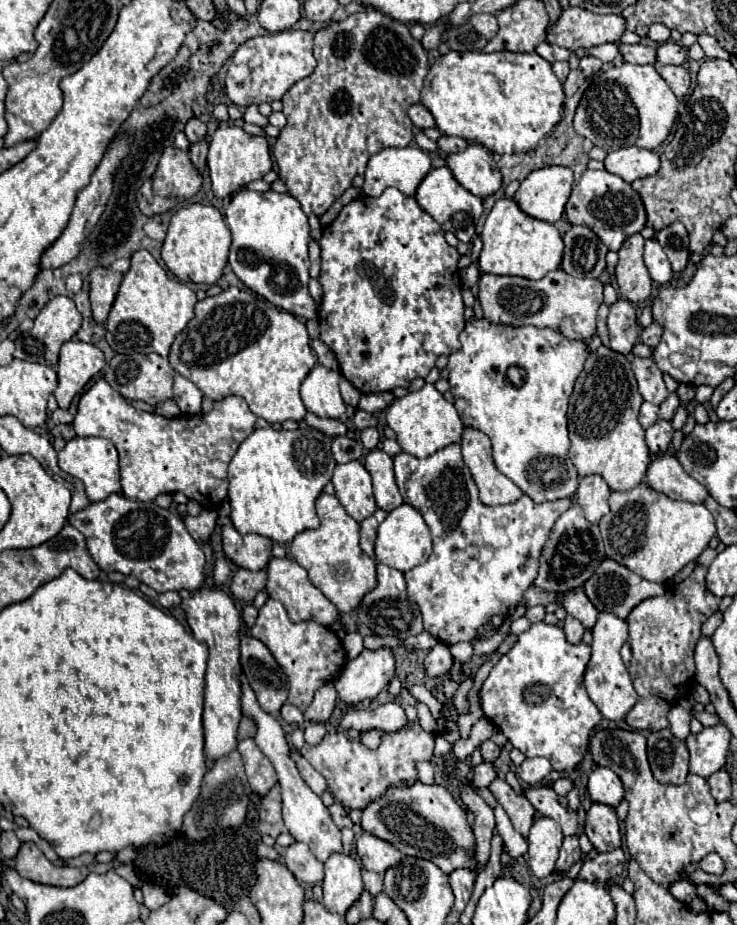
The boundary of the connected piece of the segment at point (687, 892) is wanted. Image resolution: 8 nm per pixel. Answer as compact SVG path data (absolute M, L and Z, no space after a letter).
M676 881L672 887L670 887L672 895L682 901L684 905L688 905L694 897L696 897L696 885L694 883L688 883L688 881Z

